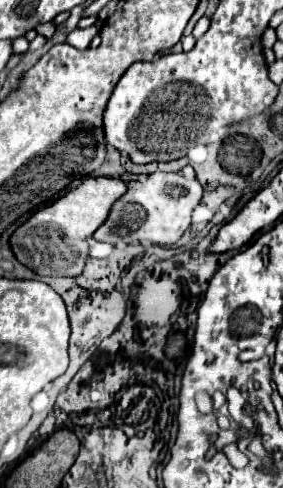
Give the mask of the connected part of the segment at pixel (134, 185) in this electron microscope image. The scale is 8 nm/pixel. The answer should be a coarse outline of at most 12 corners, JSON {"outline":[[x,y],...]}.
{"outline":[[155,172],[135,180],[93,238],[175,244],[205,186]]}

